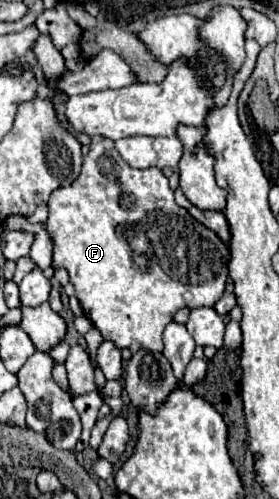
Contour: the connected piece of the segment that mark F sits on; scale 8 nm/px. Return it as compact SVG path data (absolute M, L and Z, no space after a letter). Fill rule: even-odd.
M94 136L90 142L90 152L84 156L84 164L82 164L82 172L78 176L76 182L72 182L68 188L60 188L54 190L50 200L48 200L48 220L46 220L46 230L52 238L54 250L52 250L52 268L64 268L70 276L70 282L76 288L76 298L80 300L82 312L84 316L90 320L90 312L92 312L92 324L94 328L100 330L104 340L114 342L116 348L128 348L132 354L138 350L148 350L148 352L162 352L162 332L166 328L166 324L172 320L172 316L180 310L180 308L200 308L200 306L214 306L224 292L226 286L226 278L228 278L228 260L230 260L230 250L228 246L212 232L208 230L204 224L200 224L198 220L194 220L186 208L180 208L174 202L174 192L168 186L168 178L158 170L158 168L132 168L128 166L122 156L118 154L118 150L114 148L112 140L106 140L102 136Z

